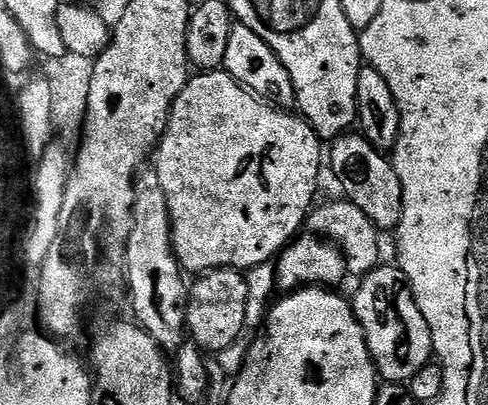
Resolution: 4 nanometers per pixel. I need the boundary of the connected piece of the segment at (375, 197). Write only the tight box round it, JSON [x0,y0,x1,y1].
[331,133,402,233]

